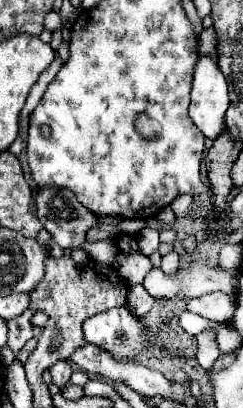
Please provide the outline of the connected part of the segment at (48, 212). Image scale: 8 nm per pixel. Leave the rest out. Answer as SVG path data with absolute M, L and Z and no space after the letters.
M45 188L37 194L37 218L63 248L83 248L87 232L99 224L97 216L79 204L71 190Z

